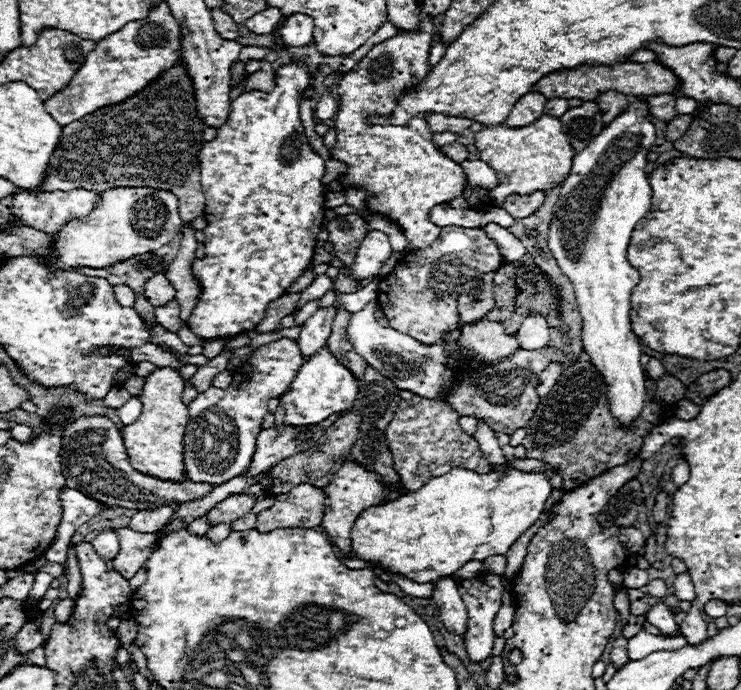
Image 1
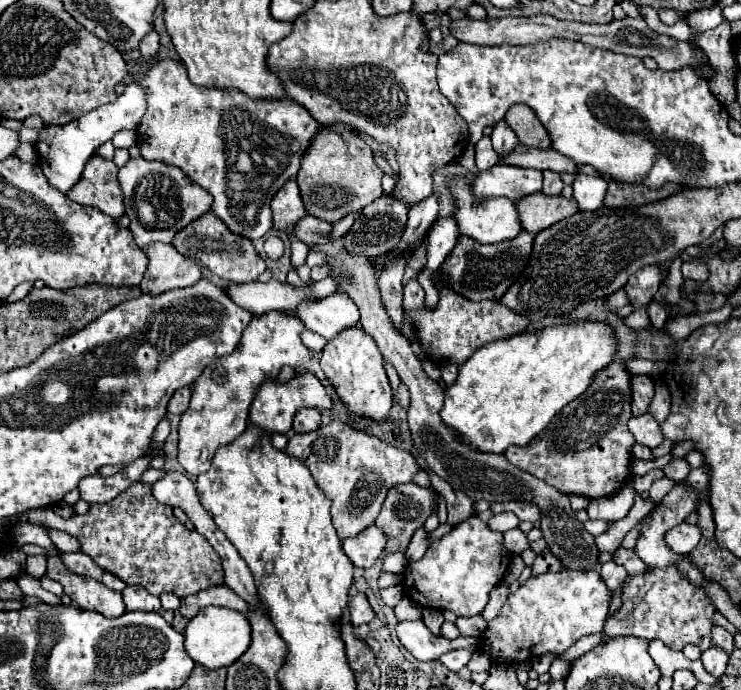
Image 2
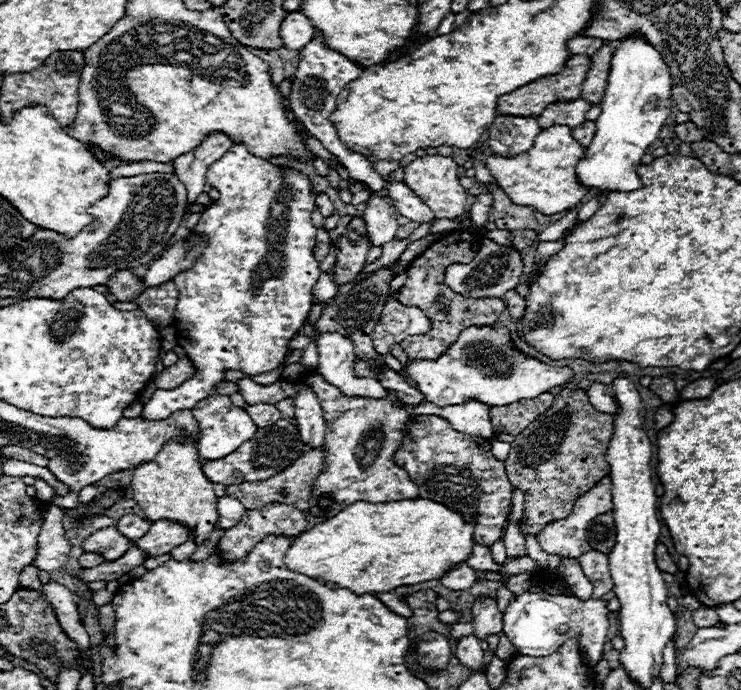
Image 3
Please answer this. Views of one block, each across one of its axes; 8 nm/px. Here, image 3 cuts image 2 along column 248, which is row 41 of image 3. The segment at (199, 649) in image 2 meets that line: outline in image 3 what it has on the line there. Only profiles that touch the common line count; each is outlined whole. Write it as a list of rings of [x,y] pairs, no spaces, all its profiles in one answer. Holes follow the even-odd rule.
[[[628,38],[618,44],[612,56],[612,68],[604,100],[600,102],[602,114],[596,120],[596,136],[586,148],[584,160],[576,166],[576,176],[588,190],[608,194],[612,190],[632,192],[640,188],[636,166],[646,154],[648,146],[658,138],[672,108],[672,78],[670,68],[664,64],[658,50],[644,42],[644,38]]]

